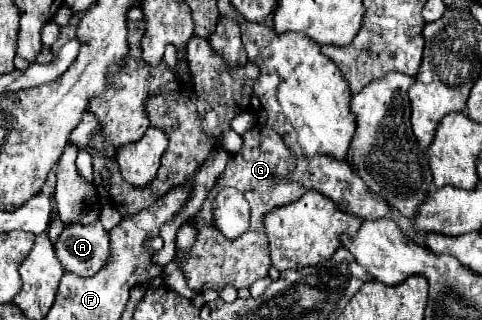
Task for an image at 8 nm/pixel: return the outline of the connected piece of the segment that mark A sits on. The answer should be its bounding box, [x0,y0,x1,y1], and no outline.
[55,222,111,276]

